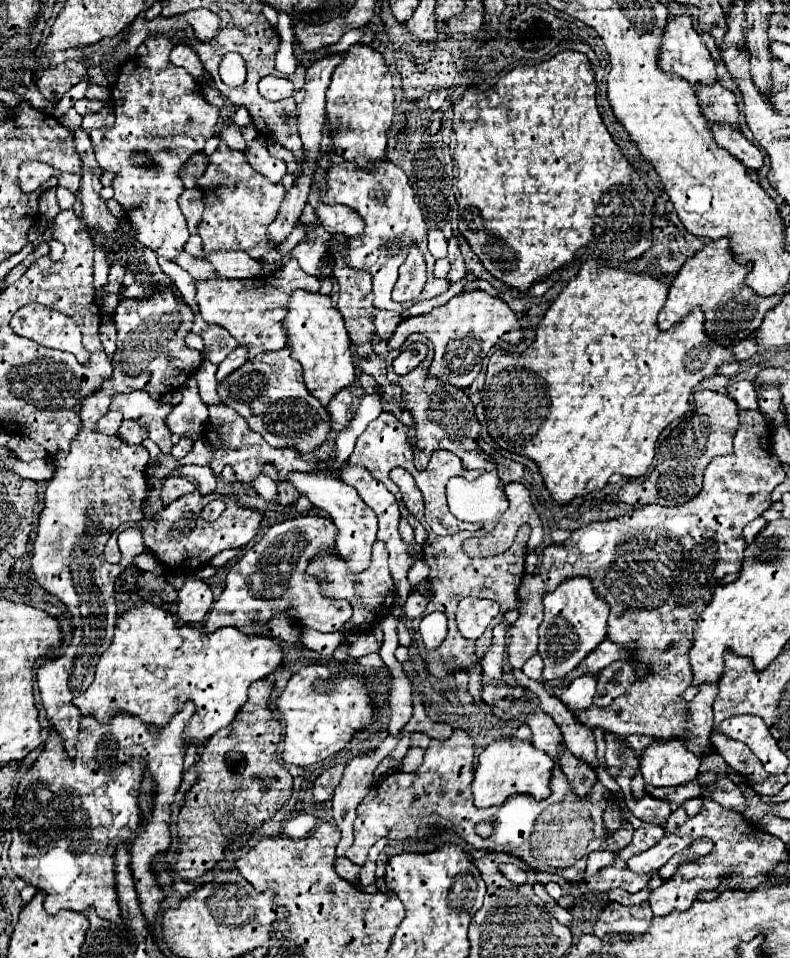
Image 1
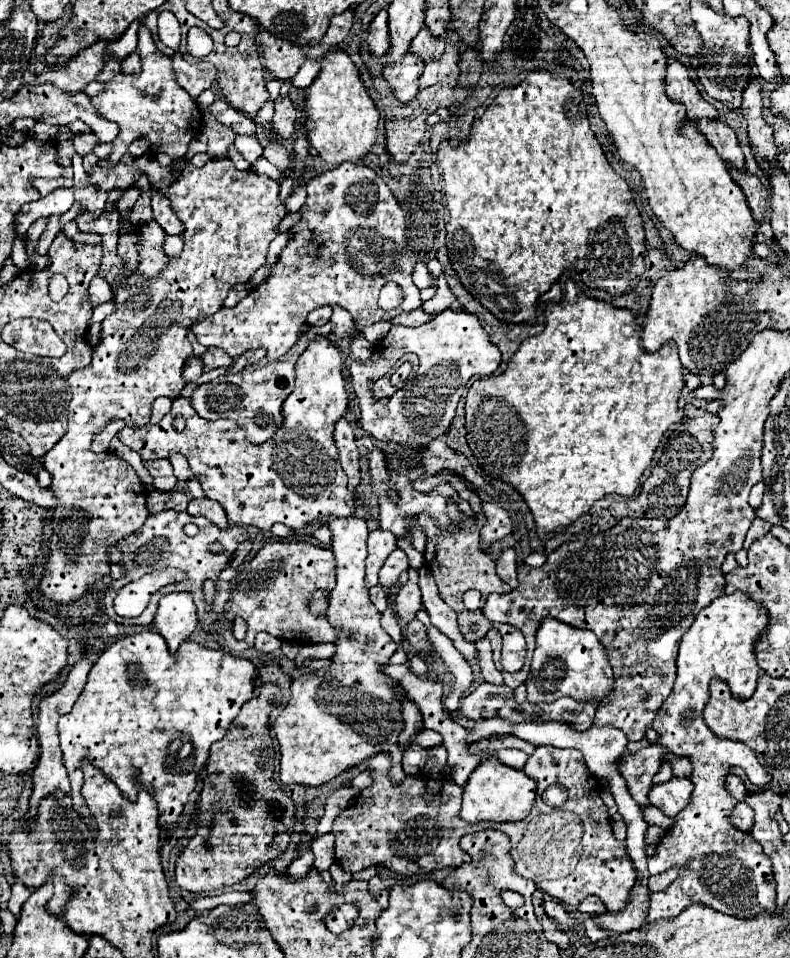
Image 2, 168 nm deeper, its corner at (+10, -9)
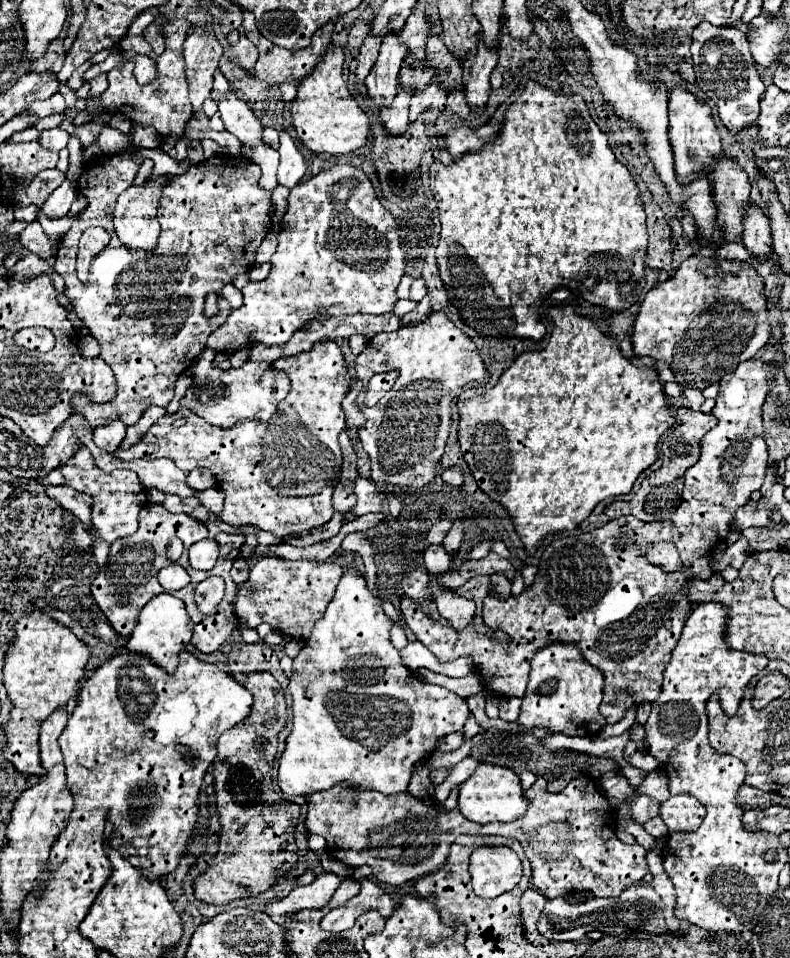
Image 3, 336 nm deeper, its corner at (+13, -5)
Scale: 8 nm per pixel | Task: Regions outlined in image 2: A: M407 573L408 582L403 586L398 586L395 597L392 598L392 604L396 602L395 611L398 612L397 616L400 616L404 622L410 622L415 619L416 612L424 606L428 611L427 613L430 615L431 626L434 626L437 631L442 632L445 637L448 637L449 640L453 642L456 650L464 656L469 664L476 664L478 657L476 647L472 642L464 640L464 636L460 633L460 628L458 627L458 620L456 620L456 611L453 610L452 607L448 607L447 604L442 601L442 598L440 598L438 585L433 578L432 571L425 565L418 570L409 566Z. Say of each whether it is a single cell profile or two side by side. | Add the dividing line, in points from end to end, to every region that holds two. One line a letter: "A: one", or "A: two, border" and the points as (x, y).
A: two, border (418, 570), (417, 586), (420, 590), (420, 603), (422, 605)

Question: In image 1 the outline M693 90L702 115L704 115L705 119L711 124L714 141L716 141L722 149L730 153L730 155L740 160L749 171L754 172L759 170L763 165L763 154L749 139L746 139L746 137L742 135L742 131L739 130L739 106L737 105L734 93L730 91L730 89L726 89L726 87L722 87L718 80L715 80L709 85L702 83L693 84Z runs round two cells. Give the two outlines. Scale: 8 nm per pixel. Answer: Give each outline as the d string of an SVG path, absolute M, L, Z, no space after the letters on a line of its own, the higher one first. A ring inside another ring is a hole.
M715 80L709 85L693 84L700 111L710 124L726 124L739 129L739 106L730 89Z
M711 124L711 132L714 141L740 160L749 171L754 172L762 167L762 152L742 135L742 131L726 124Z

